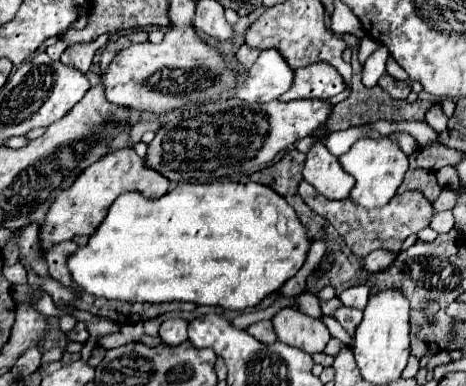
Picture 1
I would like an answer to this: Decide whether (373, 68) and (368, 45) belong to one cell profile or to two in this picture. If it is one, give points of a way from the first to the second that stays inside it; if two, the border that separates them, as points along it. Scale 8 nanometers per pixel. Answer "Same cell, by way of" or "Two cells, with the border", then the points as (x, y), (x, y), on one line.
Two cells, with the border (363, 66), (366, 63), (366, 59), (378, 49), (380, 44)

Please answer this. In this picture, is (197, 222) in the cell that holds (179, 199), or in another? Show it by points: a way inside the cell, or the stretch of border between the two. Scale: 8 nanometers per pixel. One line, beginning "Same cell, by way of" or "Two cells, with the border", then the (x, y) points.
Same cell, by way of (190, 210)

